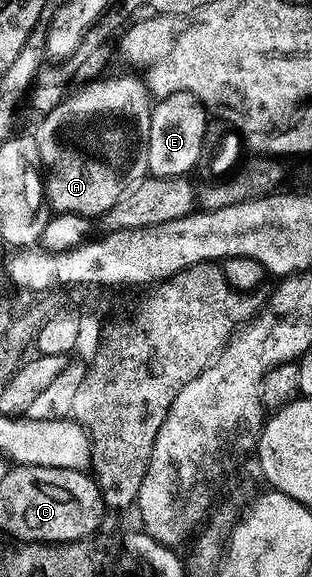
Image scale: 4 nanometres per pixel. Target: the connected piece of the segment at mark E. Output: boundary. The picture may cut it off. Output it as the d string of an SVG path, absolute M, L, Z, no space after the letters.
M188 91L172 93L158 99L152 115L150 170L155 176L173 175L186 177L202 159L206 147L206 130L210 127L208 108L197 96Z

